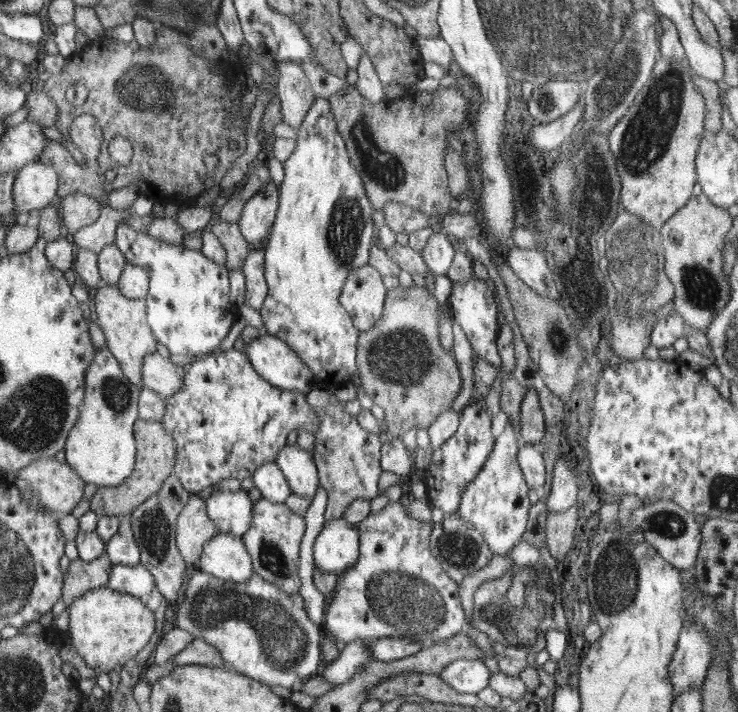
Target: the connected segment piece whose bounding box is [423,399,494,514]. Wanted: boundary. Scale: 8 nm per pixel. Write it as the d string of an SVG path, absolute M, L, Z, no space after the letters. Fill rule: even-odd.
M473 399L460 413L457 431L432 452L433 459L424 470L423 482L427 488L425 494L431 506L440 508L445 514L459 510L463 492L482 470L494 446L494 436L490 430L490 414L480 406L478 400Z

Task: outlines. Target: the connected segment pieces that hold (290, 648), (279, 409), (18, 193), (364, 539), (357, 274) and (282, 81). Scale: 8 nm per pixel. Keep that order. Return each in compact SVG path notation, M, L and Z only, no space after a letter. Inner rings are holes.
M200 569L188 576L187 584L184 600L176 613L177 627L216 647L229 669L256 681L290 689L306 674L310 678L310 674L318 670L320 654L323 653L320 652L322 632L308 614L300 595L286 596L275 584L259 575L253 575L246 583L235 583L215 578Z
M234 347L209 355L197 355L192 362L183 365L183 370L185 381L178 392L165 398L161 423L179 445L174 474L182 481L183 487L193 494L225 478L237 478L240 481L250 478L260 466L278 458L290 430L304 427L312 434L319 431L317 410L306 401L306 394L281 389L264 380L255 371L243 349Z
M32 162L19 168L15 184L15 212L42 211L48 204L55 203L59 190L58 168L43 162Z
M408 496L400 498L398 501L389 501L384 509L378 512L370 511L369 515L355 527L358 530L358 535L360 535L360 558L358 558L358 562L354 564L352 568L340 574L338 580L339 587L336 588L336 594L328 600L325 611L324 627L326 628L326 632L328 632L330 636L335 637L341 646L358 639L369 642L370 640L382 637L402 637L412 641L422 641L422 643L429 646L439 641L448 641L453 636L464 632L467 627L466 620L468 620L468 616L466 616L466 612L464 612L463 598L460 597L460 583L452 580L452 577L449 577L448 574L444 572L442 565L440 565L440 562L438 562L438 560L434 558L434 554L432 554L433 522L430 524L420 524L418 519L413 519L407 513L406 503L408 502Z
M369 264L357 268L348 275L347 282L344 283L342 294L340 295L340 304L343 305L352 317L354 327L360 333L370 330L383 316L383 308L386 304L386 286L382 284L380 272L372 268Z
M278 62L277 97L283 101L284 122L298 130L316 98L301 63Z

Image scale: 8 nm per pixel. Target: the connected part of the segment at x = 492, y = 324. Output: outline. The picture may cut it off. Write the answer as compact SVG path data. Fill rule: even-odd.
M475 277L466 282L453 282L446 304L451 318L463 328L464 334L473 347L473 352L500 368L500 356L498 356L498 348L496 348L498 306L496 306L494 292L488 288L488 284Z

